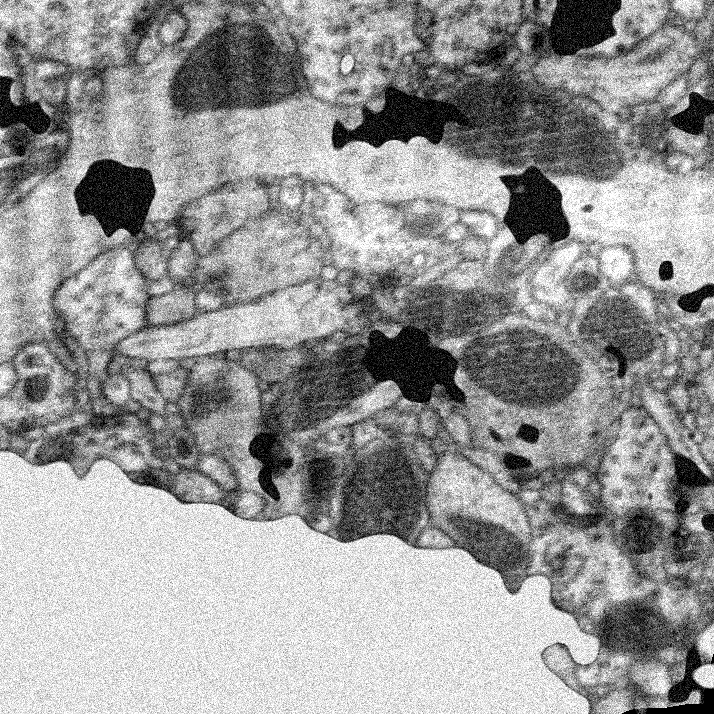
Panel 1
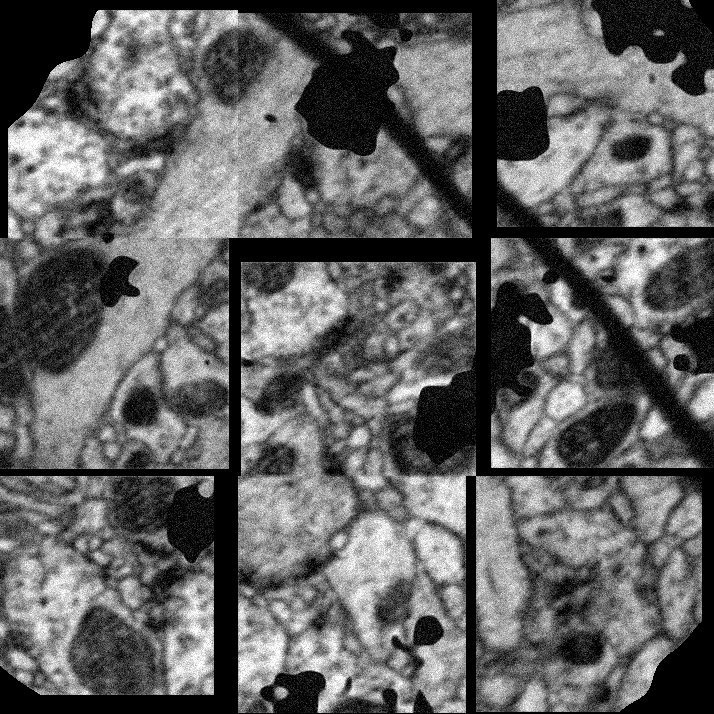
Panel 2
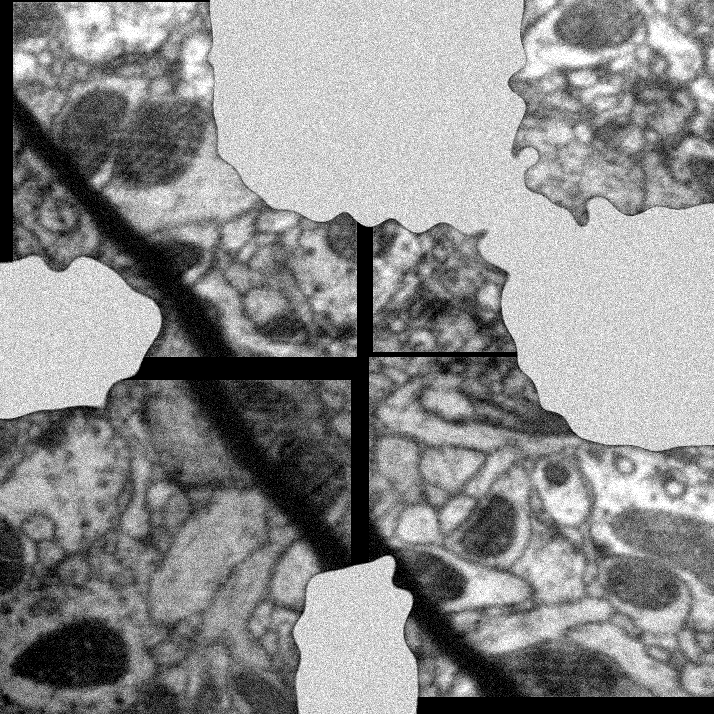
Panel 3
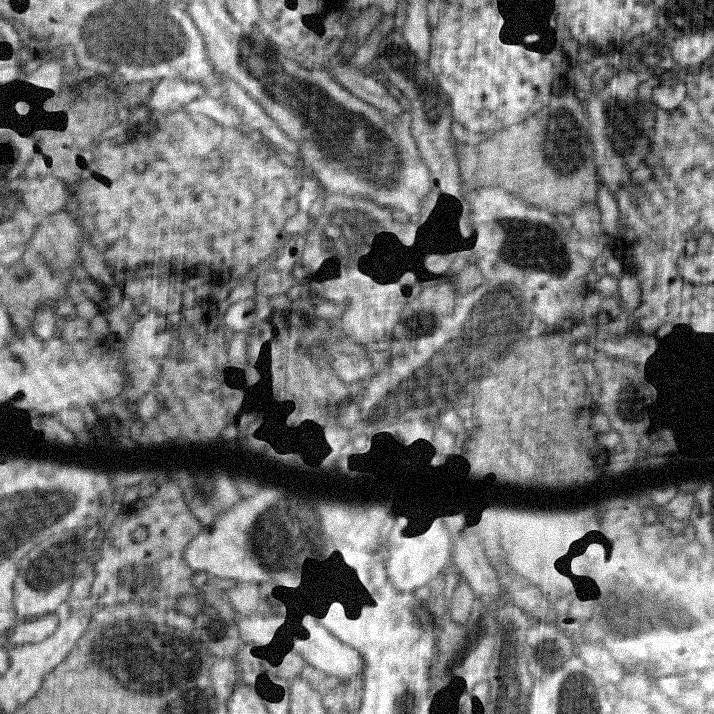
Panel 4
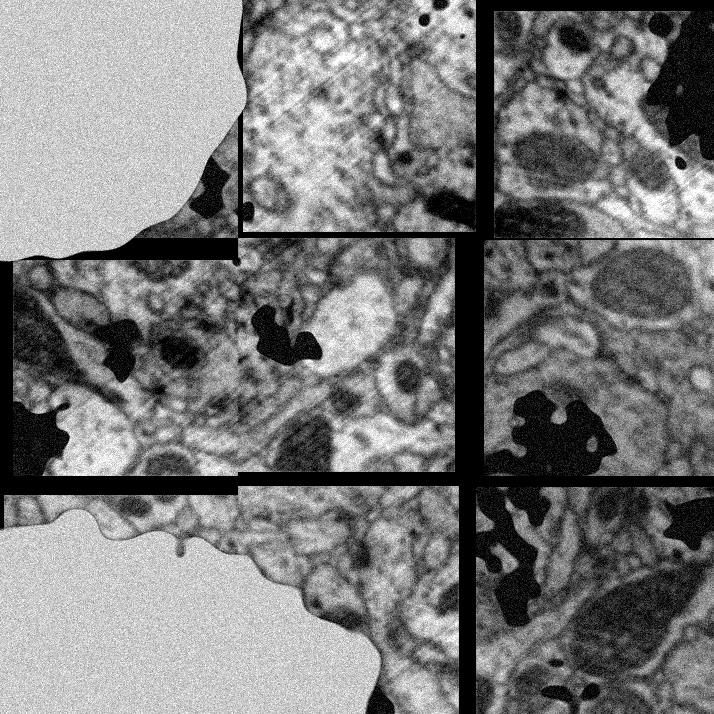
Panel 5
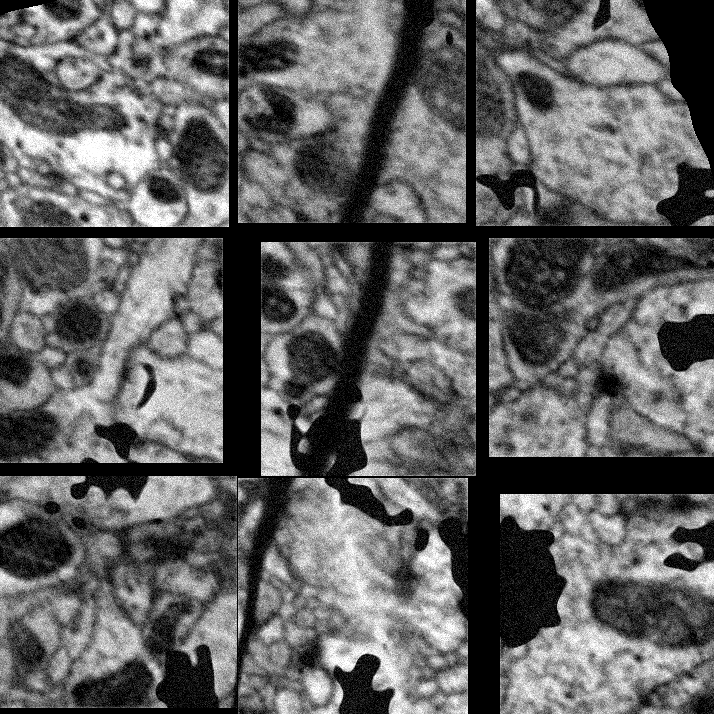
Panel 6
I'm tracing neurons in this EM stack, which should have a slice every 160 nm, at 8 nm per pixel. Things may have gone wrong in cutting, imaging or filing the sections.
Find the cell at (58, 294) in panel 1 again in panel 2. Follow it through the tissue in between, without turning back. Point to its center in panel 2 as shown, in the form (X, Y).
(458, 167)

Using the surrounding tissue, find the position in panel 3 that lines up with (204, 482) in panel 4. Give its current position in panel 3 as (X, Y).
(491, 528)

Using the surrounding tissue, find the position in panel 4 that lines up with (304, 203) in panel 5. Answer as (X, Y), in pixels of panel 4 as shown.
(675, 265)

